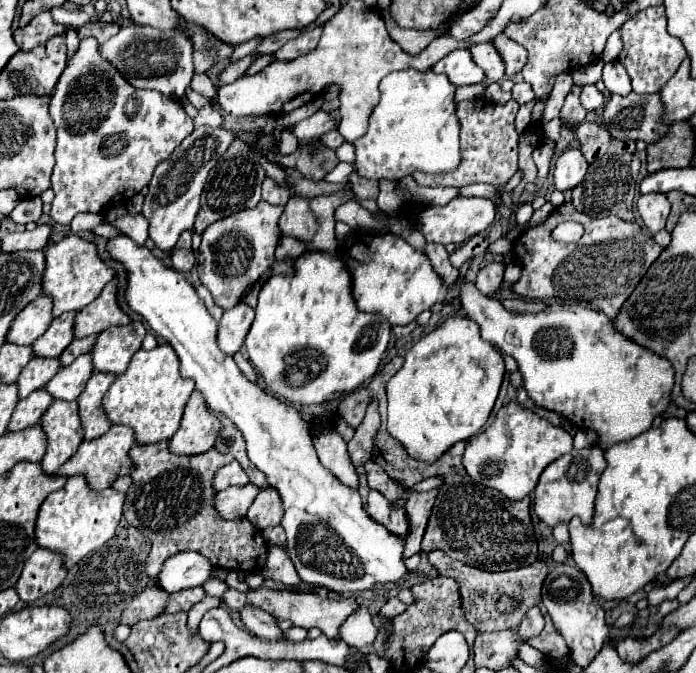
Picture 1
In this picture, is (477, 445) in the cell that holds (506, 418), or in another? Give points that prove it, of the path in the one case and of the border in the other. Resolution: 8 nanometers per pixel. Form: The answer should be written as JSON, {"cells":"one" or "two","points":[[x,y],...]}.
{"cells":"one","points":[[486,448]]}

